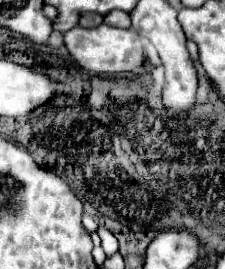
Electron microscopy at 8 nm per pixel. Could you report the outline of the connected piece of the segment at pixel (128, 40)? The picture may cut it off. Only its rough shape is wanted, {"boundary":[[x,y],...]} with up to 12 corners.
{"boundary":[[100,24],[66,32],[72,60],[92,74],[142,72],[134,30]]}

